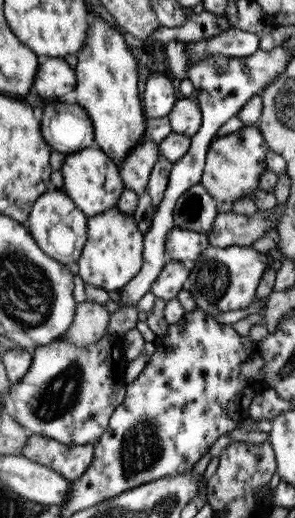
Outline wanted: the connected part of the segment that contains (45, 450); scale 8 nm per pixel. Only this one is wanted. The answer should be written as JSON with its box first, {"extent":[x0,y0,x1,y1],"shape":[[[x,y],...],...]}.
{"extent":[19,434,93,483],"shape":[[[33,434],[25,439],[19,455],[59,473],[68,483],[75,481],[89,467],[93,445],[66,445]]]}

